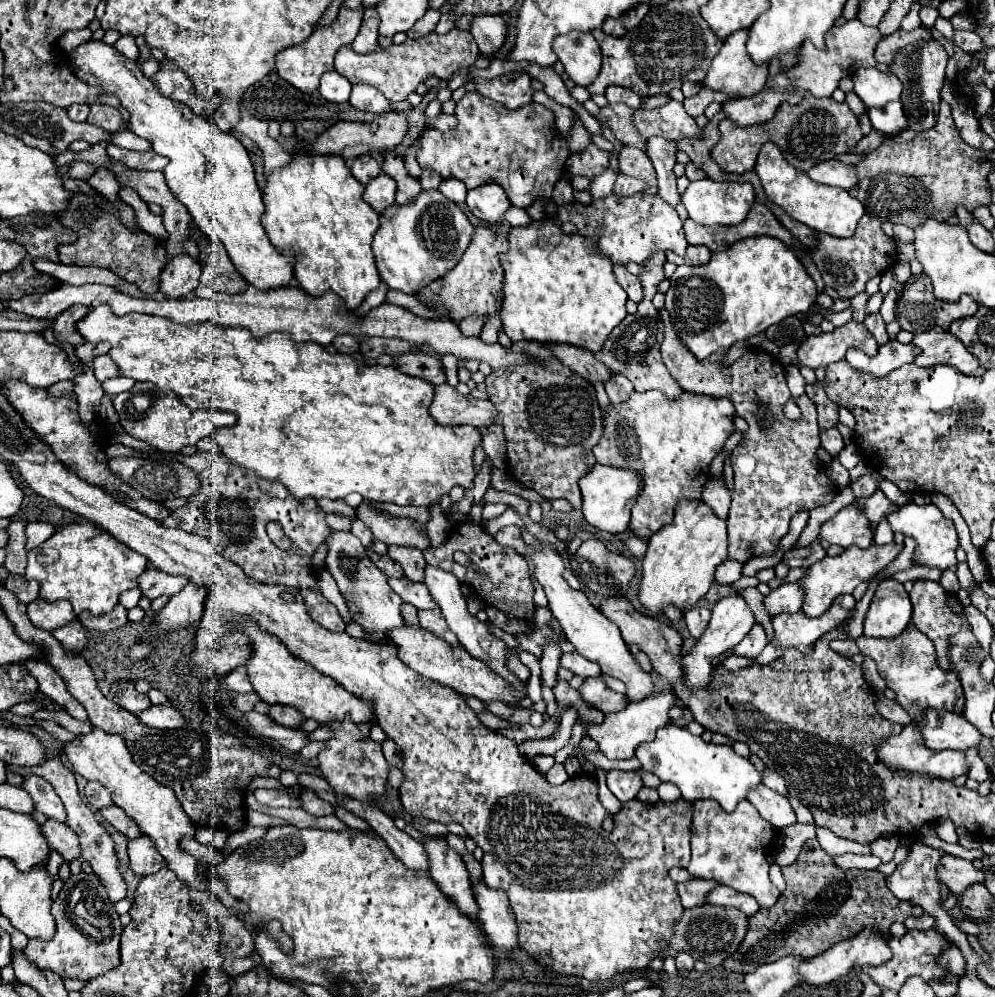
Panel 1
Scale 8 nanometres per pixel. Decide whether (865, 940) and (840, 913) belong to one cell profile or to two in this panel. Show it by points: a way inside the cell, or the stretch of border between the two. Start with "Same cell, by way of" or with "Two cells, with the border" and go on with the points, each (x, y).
Two cells, with the border (809, 960), (821, 956), (822, 953), (833, 948), (835, 944), (851, 939), (854, 935), (867, 928), (877, 929), (881, 932), (882, 937), (887, 938)

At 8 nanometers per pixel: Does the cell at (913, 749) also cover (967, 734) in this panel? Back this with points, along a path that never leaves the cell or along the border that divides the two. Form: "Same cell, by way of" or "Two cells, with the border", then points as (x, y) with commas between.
Two cells, with the border (912, 723), (915, 725), (915, 728), (919, 728), (923, 744), (926, 747), (933, 750), (958, 750), (964, 752)

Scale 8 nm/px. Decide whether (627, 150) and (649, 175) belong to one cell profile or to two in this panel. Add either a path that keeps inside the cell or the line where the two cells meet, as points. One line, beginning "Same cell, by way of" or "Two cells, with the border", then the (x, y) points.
Same cell, by way of (641, 158)

